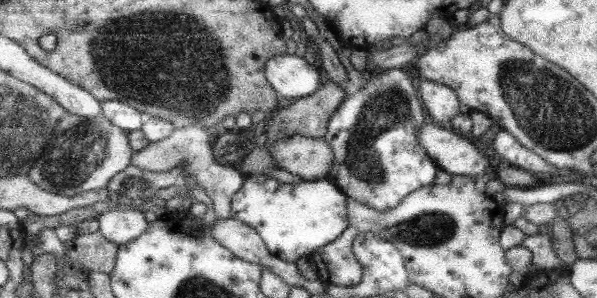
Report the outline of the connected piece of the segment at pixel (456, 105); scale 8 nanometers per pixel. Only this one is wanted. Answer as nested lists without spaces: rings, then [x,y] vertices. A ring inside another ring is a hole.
[[[421,79],[417,83],[417,89],[420,90],[430,123],[445,125],[463,111],[455,93],[442,83]]]

